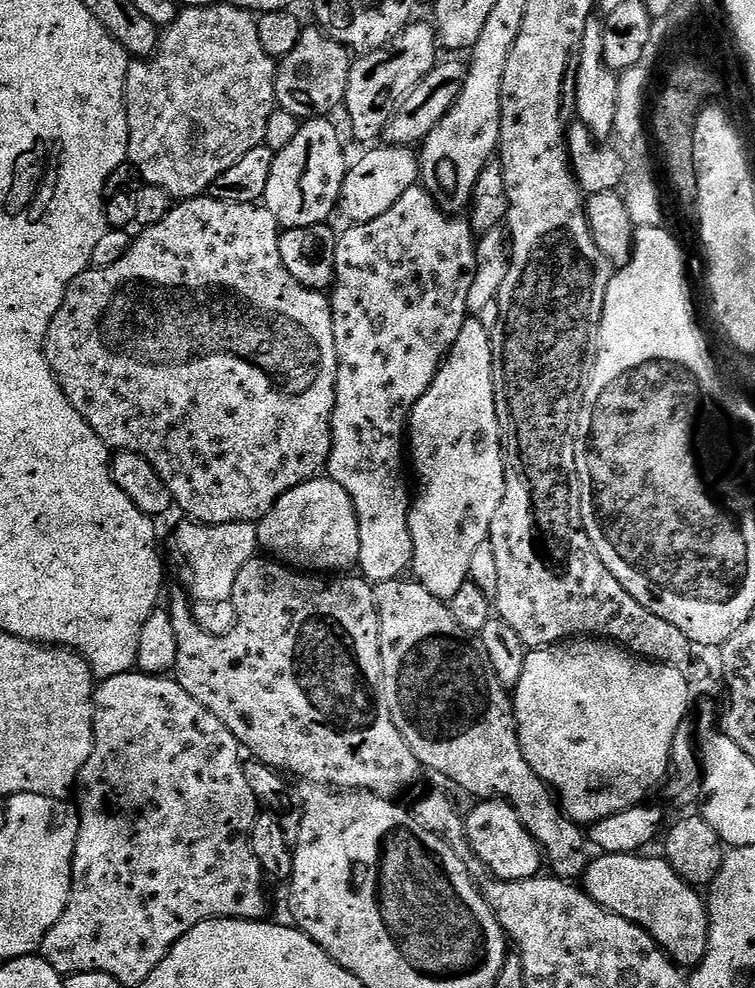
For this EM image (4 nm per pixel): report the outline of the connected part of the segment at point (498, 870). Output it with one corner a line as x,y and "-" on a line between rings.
484,798
472,813
467,813
468,845
474,850
476,857
488,867
489,873
497,880
528,880
531,876
539,876
542,872
542,853
536,840
526,830
526,826
518,818
512,805
499,798

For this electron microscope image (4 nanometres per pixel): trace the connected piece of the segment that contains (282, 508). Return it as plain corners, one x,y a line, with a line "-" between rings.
330,478
308,480
282,494
259,521
256,538
259,547
277,561
312,574
340,574
355,569
360,559
358,518
352,499

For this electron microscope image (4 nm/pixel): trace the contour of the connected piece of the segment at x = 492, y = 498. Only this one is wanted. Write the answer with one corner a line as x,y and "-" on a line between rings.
470,318
462,326
462,334
458,334
458,342
444,357
444,363
440,365
434,382
430,382
430,390
418,398
411,416
408,418
407,435
410,437
410,464
416,467
416,476
420,479
420,493
415,493
410,504
408,521
410,522
410,538
412,539
412,566
411,571
416,572
415,579
425,588
430,590
442,601
452,601
458,590
462,589
464,583
469,581
468,571
470,570
471,558
474,550
489,539
488,531
494,522
494,514
498,514
498,506
502,506
504,497
504,444
500,440
500,419
496,413
496,391
494,390
494,336
482,321

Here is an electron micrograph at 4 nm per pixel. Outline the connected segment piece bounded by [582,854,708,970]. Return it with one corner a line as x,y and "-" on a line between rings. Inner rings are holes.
600,854
589,863
582,887
600,908
638,924
668,953
673,964
688,970
702,962
708,945
706,900
659,855

